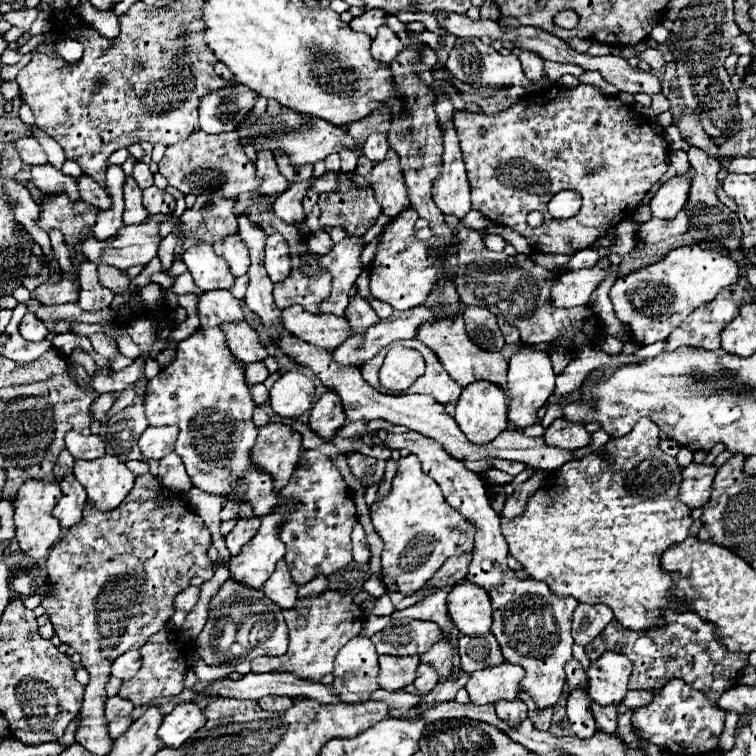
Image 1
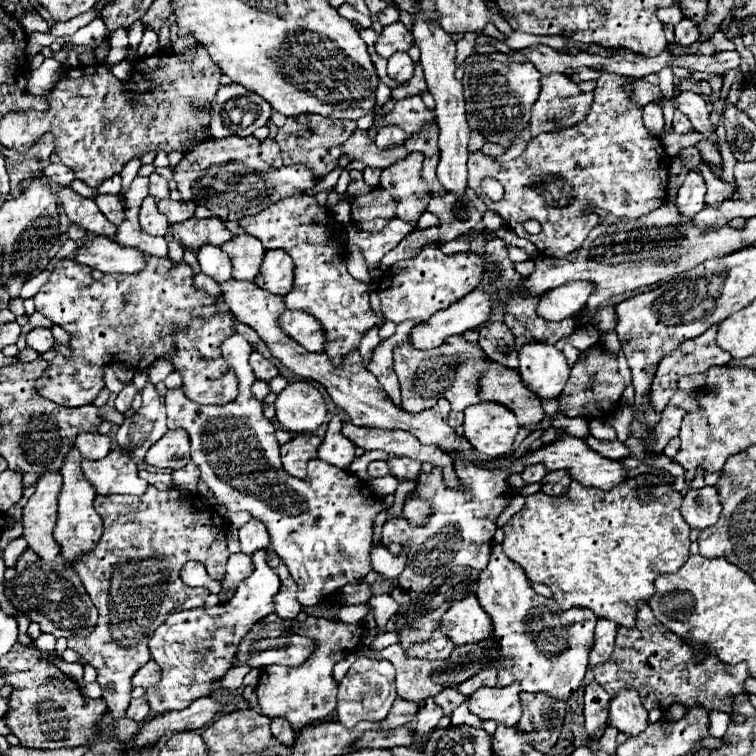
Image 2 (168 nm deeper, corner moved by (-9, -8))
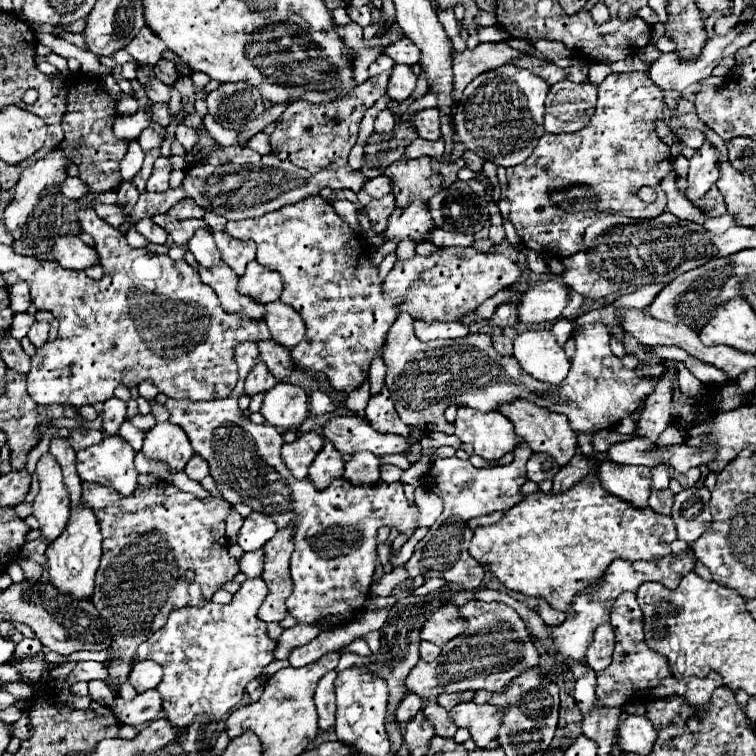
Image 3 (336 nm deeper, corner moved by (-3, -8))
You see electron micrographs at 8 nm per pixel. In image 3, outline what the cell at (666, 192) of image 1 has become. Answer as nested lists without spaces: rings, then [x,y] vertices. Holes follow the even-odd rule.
[[[704,143],[702,149],[696,151],[696,155],[690,159],[690,171],[688,171],[688,187],[686,187],[686,199],[698,201],[704,197],[704,193],[716,183],[718,169],[716,169],[716,149],[712,145]]]

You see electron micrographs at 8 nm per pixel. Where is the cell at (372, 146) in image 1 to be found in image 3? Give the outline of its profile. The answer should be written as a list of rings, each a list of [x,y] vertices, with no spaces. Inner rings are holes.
[[[388,109],[380,111],[376,117],[376,123],[374,123],[374,131],[376,133],[392,133],[392,129],[394,129],[394,115]]]

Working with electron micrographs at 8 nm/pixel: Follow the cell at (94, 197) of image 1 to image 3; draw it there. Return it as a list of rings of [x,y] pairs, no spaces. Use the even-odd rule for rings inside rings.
[[[94,205],[96,213],[100,219],[104,219],[106,223],[110,223],[112,227],[120,227],[124,221],[122,209],[118,205]]]

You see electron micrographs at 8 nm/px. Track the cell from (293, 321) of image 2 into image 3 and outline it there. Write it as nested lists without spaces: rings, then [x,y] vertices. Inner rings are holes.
[[[272,301],[266,305],[264,321],[272,333],[272,339],[286,349],[296,347],[306,335],[306,325],[302,317],[282,301]]]

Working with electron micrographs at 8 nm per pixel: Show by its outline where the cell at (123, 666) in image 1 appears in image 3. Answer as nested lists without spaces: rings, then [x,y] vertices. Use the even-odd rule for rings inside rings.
[[[138,661],[128,677],[132,687],[142,693],[148,689],[154,689],[162,679],[162,667],[154,661]]]

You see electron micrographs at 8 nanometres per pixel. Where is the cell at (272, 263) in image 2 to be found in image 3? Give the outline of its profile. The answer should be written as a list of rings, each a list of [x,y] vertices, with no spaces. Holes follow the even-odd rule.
[[[254,259],[246,265],[246,273],[240,277],[240,293],[260,303],[272,303],[280,299],[282,277],[274,269],[268,269]]]

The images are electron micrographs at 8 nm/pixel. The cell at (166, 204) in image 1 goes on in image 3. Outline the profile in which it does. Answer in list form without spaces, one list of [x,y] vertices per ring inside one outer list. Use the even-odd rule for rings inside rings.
[[[182,199],[182,201],[178,201],[174,207],[170,207],[168,209],[168,215],[172,217],[172,219],[192,219],[192,217],[204,217],[204,213],[206,213],[206,209],[202,209],[202,207],[198,207],[192,199]]]

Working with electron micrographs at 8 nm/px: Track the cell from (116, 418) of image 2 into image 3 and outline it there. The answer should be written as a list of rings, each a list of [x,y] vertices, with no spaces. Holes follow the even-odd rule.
[[[124,421],[122,425],[120,425],[120,429],[118,429],[118,435],[120,437],[124,437],[136,451],[140,451],[142,449],[142,439],[144,439],[144,435],[140,433],[140,429],[136,429],[130,421]]]

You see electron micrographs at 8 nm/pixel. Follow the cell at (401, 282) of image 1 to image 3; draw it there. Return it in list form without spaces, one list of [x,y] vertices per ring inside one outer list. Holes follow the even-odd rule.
[[[446,247],[430,257],[414,255],[406,261],[396,261],[382,283],[384,297],[402,297],[400,311],[424,321],[458,321],[460,315],[476,309],[480,301],[496,291],[516,283],[522,269],[508,257],[498,253],[480,253],[472,247]]]

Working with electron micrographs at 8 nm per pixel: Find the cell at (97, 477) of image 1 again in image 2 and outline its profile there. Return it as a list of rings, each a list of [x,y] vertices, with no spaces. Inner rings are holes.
[[[112,449],[104,459],[82,459],[82,471],[86,479],[96,487],[100,495],[142,495],[148,487],[138,477],[138,467],[132,457],[126,457],[120,449]]]

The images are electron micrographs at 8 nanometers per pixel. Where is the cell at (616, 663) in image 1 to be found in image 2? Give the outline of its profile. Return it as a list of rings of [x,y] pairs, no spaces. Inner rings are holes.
[[[624,689],[610,701],[610,725],[628,737],[636,737],[642,729],[646,729],[646,725],[650,725],[648,711],[642,707],[634,689]]]

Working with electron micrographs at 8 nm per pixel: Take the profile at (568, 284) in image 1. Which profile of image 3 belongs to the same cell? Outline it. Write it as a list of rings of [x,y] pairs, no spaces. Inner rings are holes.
[[[556,279],[532,285],[518,307],[518,319],[522,323],[550,323],[558,319],[568,305],[568,293],[570,287]]]

